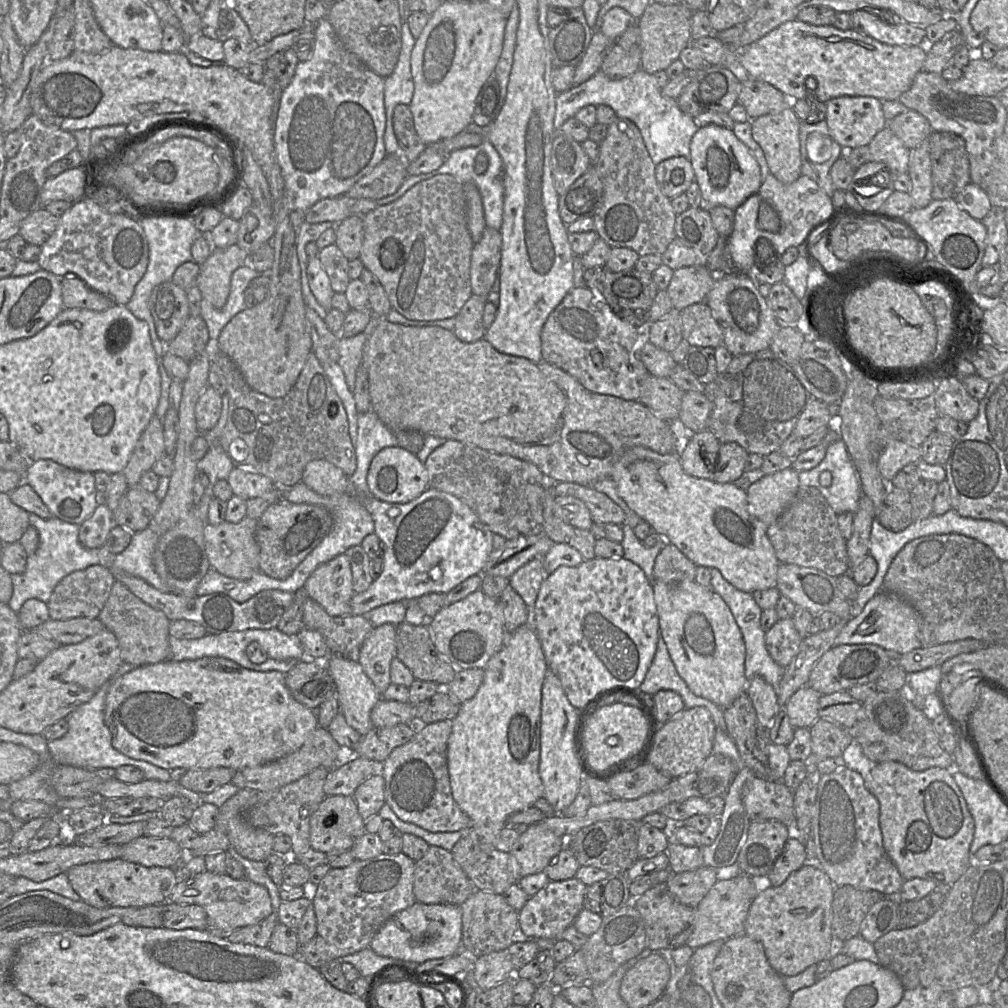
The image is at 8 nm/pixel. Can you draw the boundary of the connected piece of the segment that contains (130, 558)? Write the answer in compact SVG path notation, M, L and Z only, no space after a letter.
M148 527L132 533L128 547L118 555L107 555L110 567L138 577L161 592L171 592L154 566L154 551L159 537Z

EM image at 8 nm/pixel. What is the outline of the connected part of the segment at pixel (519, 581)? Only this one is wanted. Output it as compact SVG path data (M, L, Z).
M534 558L515 571L509 578L509 585L520 595L527 607L533 608L546 576L542 558Z

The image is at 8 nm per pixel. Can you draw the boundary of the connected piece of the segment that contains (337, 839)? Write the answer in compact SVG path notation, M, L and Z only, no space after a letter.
M326 796L310 818L309 842L313 850L323 852L350 851L366 832L352 796Z

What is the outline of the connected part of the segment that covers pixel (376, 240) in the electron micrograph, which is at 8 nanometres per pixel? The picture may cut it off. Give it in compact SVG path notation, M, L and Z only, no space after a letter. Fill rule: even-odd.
M450 174L436 175L417 183L396 201L378 206L362 218L364 241L360 259L384 287L392 308L410 320L455 317L473 295L470 265L474 243L467 225L463 184Z

